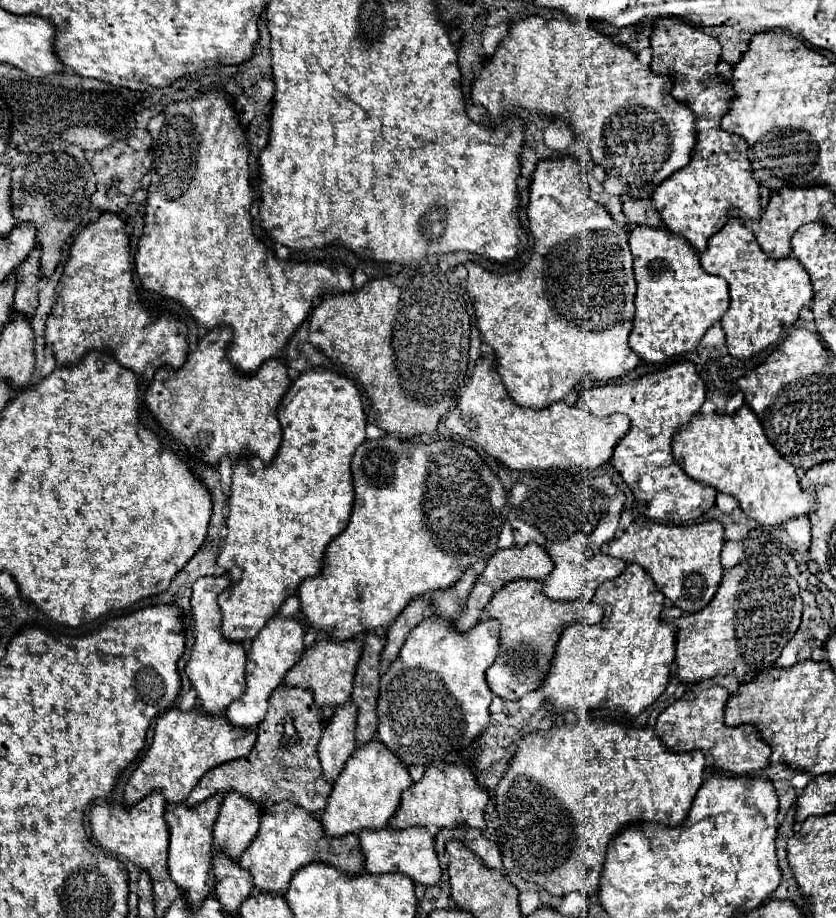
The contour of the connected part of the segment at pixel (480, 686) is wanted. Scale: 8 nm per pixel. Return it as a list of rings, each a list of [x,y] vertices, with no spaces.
[[[430,617],[408,633],[398,659],[380,677],[378,697],[378,739],[406,765],[444,765],[462,749],[470,747],[490,725],[490,703],[494,693],[486,685],[486,669],[500,653],[500,623],[496,619],[482,619],[466,633],[456,633],[454,625],[440,617]]]

